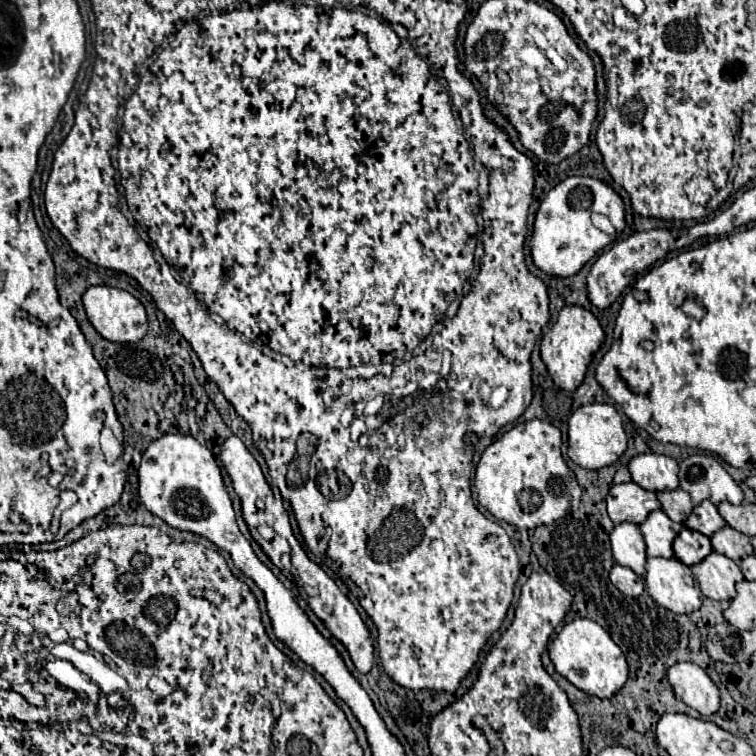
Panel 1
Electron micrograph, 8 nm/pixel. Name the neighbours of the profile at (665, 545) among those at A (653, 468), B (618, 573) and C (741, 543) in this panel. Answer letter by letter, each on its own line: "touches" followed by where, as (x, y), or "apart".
A: apart
B: apart
C: apart

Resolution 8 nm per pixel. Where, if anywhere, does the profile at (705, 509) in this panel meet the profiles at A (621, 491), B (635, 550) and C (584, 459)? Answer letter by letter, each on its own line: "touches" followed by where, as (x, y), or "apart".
A: apart
B: apart
C: apart

